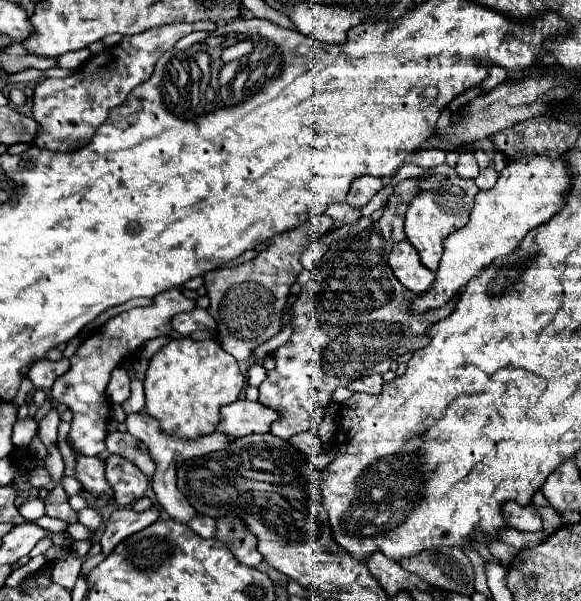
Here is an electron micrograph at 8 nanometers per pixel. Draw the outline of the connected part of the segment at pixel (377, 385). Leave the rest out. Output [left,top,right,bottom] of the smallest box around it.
[348,375,384,393]

